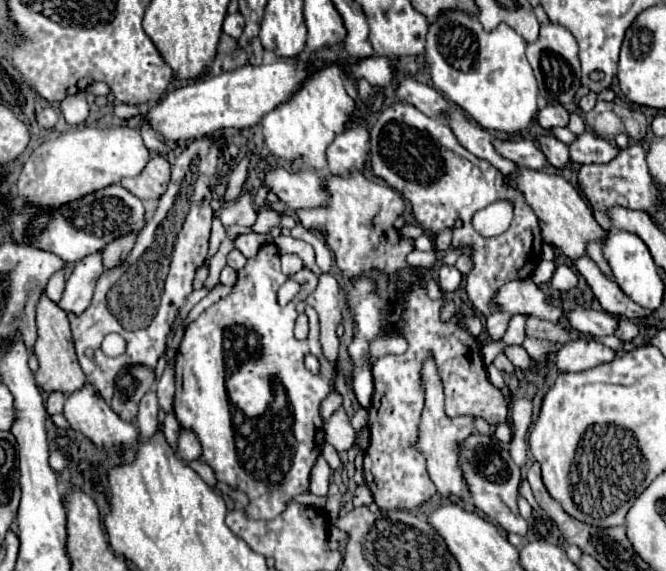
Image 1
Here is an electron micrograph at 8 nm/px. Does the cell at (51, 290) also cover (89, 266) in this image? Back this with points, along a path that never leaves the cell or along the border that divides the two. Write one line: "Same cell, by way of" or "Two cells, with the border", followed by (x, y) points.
Two cells, with the border (58, 304), (60, 302), (60, 299), (62, 298), (65, 289), (65, 280), (67, 273)

